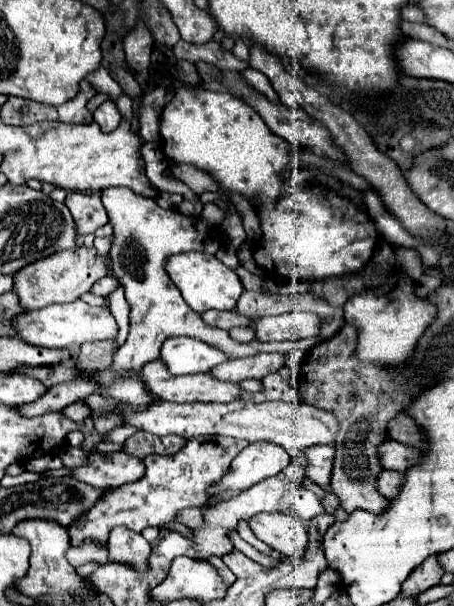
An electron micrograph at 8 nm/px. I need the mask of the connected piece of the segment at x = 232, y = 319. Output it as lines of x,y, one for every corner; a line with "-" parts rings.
215,309
205,311
201,317
207,325
215,325
221,329
231,329
235,325
251,325
255,321
255,317
241,317
235,311
215,311

